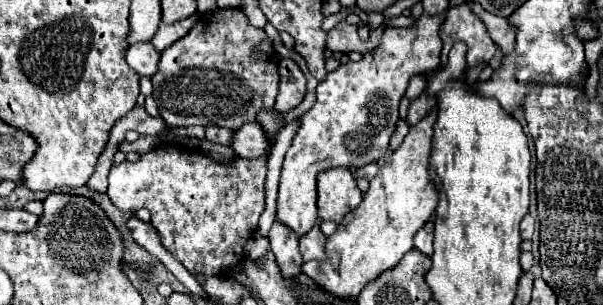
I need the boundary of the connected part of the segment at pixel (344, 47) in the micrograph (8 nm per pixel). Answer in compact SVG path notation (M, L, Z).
M341 21L327 33L327 49L339 51L339 53L349 53L349 51L367 53L367 49L373 49L379 45L381 35L383 35L383 29L371 29L371 39L363 43L357 35L357 27Z

